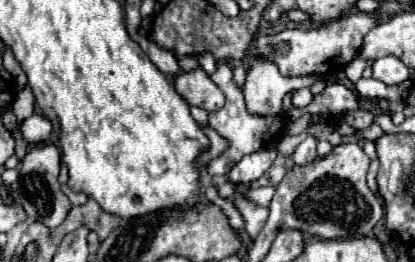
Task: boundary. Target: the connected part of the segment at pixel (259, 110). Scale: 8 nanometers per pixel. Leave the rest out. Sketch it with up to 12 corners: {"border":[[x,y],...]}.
{"border":[[256,58],[244,84],[254,116],[280,116],[284,96],[320,76],[282,76]]}

